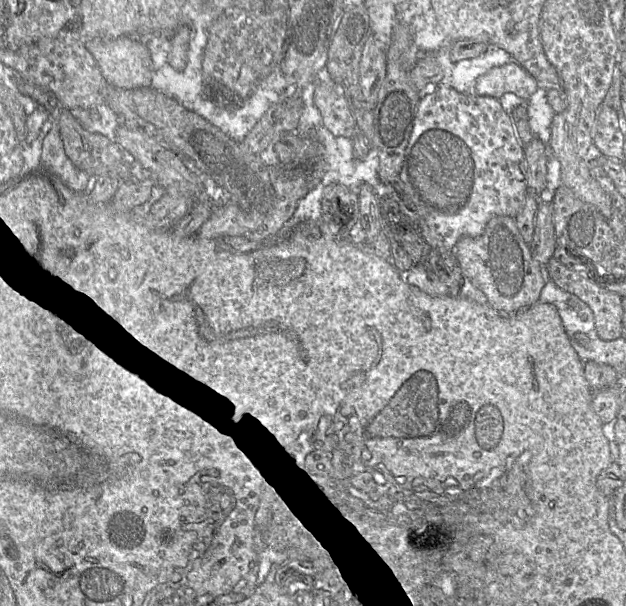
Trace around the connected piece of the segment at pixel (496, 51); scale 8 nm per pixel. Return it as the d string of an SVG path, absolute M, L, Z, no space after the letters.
M491 44L480 56L450 64L440 83L447 84L464 95L476 95L477 79L493 67L515 62L513 57L500 47Z

